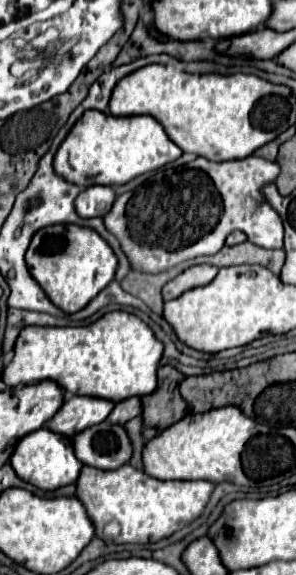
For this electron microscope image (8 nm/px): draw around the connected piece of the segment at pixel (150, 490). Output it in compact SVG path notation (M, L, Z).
M85 465L75 487L75 495L83 503L99 539L103 537L103 527L109 521L117 521L121 525L121 533L113 541L141 545L169 537L197 519L203 513L215 485L209 481L159 481L131 465L121 465L113 471Z

